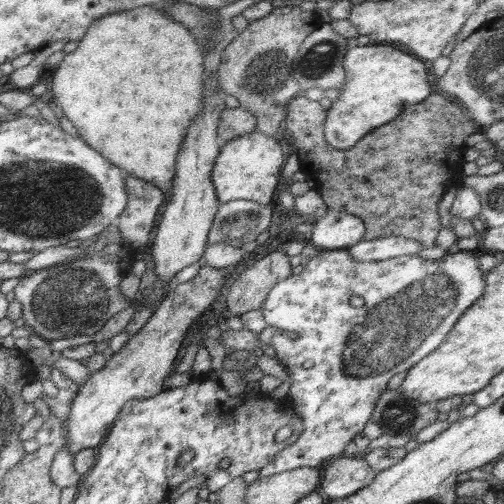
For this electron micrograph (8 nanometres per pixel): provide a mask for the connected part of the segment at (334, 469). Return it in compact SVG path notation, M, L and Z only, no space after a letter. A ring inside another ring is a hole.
M342 455L321 466L322 477L318 491L327 500L340 499L367 486L375 475L362 458L346 458Z

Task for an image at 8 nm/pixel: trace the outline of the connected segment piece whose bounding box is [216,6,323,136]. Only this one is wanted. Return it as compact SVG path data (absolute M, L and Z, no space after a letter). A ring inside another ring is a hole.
M287 6L272 7L267 16L250 20L249 24L241 32L238 32L237 36L223 49L216 70L218 86L225 95L234 96L243 108L249 109L249 112L255 115L255 131L267 136L275 136L281 120L287 114L289 99L304 96L304 90L301 90L301 87L293 80L291 63L303 39L313 30L317 30L322 23L315 10L301 10L297 6L292 8Z

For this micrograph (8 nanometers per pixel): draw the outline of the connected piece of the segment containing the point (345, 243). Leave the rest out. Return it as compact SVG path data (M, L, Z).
M329 209L321 219L313 222L311 240L318 250L346 249L361 241L363 222L344 211Z

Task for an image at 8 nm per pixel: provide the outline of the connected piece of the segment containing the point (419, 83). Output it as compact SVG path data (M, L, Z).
M380 43L356 45L349 49L343 57L342 65L345 71L344 81L324 120L325 142L337 150L351 148L364 134L392 121L405 105L420 103L435 89L435 86L429 83L431 73L428 73L421 59Z

